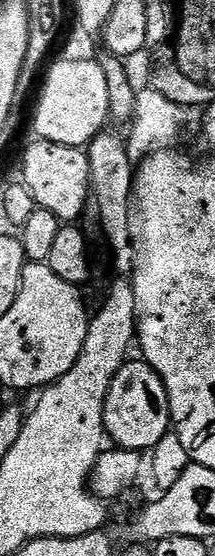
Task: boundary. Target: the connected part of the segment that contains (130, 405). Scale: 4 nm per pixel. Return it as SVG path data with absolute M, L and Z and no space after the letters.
M127 361L122 364L122 368L116 373L112 385L106 394L106 403L102 406L102 425L105 434L108 436L115 448L123 451L149 452L153 449L165 434L172 431L172 420L170 417L170 402L166 386L160 376L150 368L150 364L145 361Z

